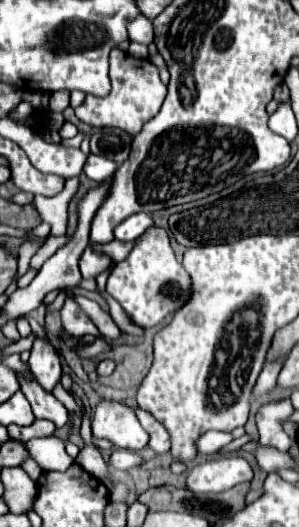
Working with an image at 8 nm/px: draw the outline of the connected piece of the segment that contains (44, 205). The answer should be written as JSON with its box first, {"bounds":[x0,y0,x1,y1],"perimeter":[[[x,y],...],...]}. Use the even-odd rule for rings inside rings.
{"bounds":[33,190,73,236],"perimeter":[[[67,190],[53,196],[53,198],[43,198],[43,196],[35,196],[33,198],[33,206],[37,208],[39,216],[51,224],[51,234],[53,236],[61,236],[65,234],[65,224],[67,224],[67,208],[69,202],[73,200],[73,194],[69,194]]]}

